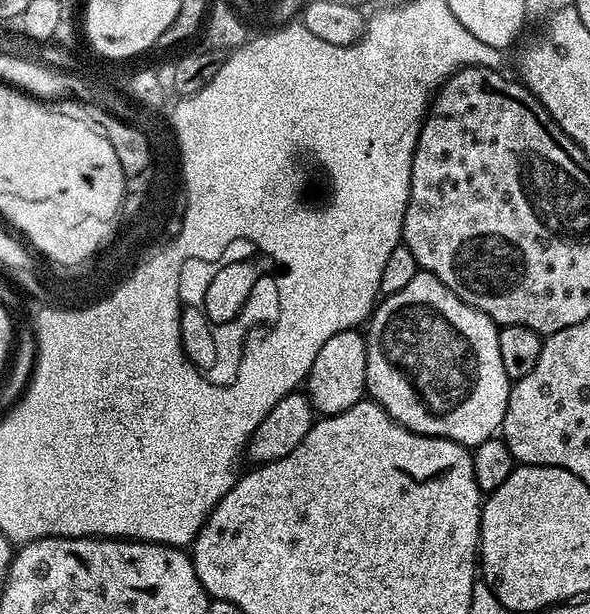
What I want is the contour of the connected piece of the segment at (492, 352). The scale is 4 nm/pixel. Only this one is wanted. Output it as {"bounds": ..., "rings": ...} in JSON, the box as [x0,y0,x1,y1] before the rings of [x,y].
{"bounds":[364,270,512,448],"rings":[[[429,270],[417,272],[404,288],[387,295],[383,301],[373,309],[364,334],[367,397],[415,434],[449,438],[469,448],[493,437],[504,425],[506,404],[512,391],[506,368],[502,368],[498,349],[500,331],[496,323],[478,312],[478,308],[454,296]]]}

